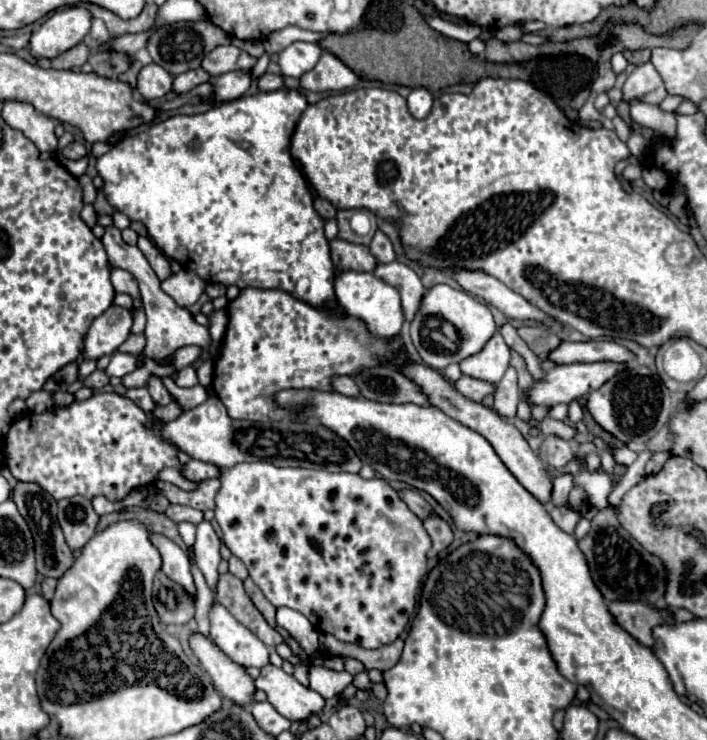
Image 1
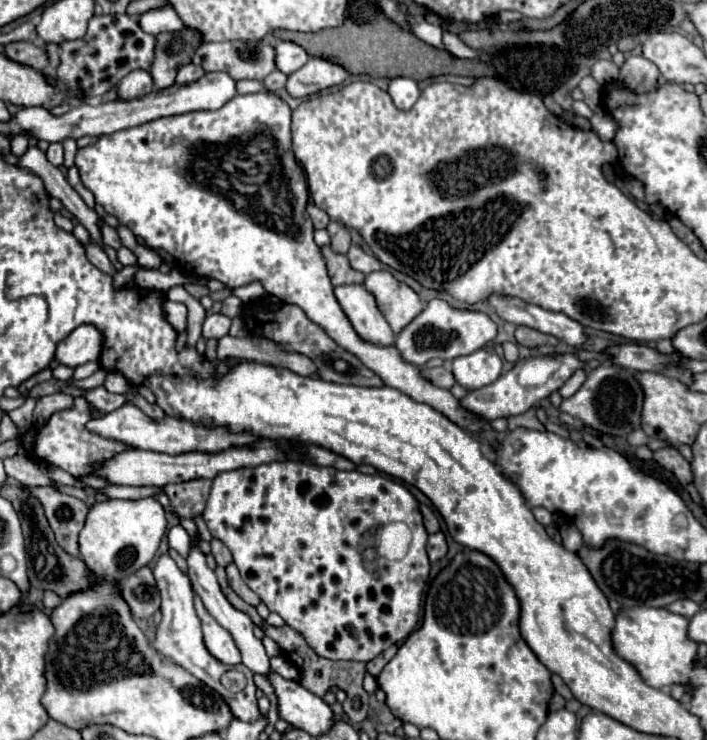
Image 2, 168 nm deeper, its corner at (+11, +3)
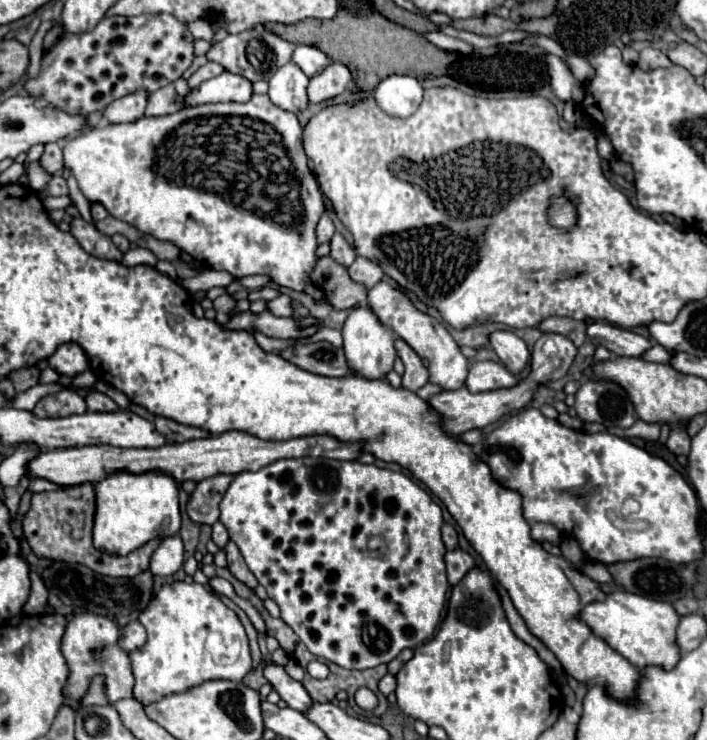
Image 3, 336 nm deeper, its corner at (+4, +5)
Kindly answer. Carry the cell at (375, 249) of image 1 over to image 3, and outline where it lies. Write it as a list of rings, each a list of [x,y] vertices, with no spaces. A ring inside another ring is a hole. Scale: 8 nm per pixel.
[[[356,257],[356,261],[348,267],[348,275],[352,277],[352,281],[362,283],[366,289],[372,289],[372,285],[376,285],[384,277],[382,267],[364,257]]]

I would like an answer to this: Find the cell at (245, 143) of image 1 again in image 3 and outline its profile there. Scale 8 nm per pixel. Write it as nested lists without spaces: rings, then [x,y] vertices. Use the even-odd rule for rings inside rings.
[[[254,95],[246,103],[210,103],[210,105],[196,105],[196,107],[186,107],[178,113],[164,115],[164,117],[142,117],[136,123],[122,123],[122,125],[106,125],[106,127],[94,127],[84,133],[78,133],[72,137],[64,147],[64,165],[70,169],[70,173],[76,177],[80,191],[90,203],[102,203],[106,211],[142,233],[154,235],[160,241],[170,241],[178,245],[182,251],[192,255],[198,261],[206,261],[212,269],[218,271],[228,271],[236,279],[248,277],[248,275],[270,275],[272,281],[280,287],[290,287],[296,291],[310,293],[316,299],[324,299],[324,293],[312,285],[310,273],[316,267],[316,223],[320,215],[324,213],[324,201],[322,201],[322,191],[318,187],[316,177],[312,175],[308,167],[308,159],[302,147],[302,127],[296,119],[294,113],[288,113],[280,107],[276,107],[266,95]],[[258,167],[264,167],[264,173],[258,171]],[[274,179],[274,181],[272,181]]]

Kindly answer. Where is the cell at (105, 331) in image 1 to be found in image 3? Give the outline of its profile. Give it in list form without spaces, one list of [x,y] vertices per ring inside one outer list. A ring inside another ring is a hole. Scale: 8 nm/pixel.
[[[66,343],[66,345],[60,345],[52,357],[48,357],[48,365],[60,375],[74,377],[88,369],[88,357],[84,355],[80,345]]]

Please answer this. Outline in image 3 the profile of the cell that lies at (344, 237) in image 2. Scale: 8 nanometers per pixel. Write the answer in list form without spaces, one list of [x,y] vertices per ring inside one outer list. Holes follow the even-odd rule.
[[[336,233],[334,237],[332,237],[332,241],[330,241],[330,257],[336,261],[336,263],[340,263],[342,267],[350,267],[352,265],[352,261],[356,259],[356,253],[354,253],[354,249],[344,241],[344,237],[340,235],[340,233]]]

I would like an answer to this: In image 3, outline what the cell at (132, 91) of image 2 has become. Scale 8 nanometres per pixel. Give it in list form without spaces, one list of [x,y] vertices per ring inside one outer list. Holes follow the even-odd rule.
[[[142,91],[130,93],[130,95],[126,95],[126,97],[120,97],[120,99],[112,101],[112,103],[102,111],[102,117],[104,117],[108,123],[112,123],[112,125],[138,121],[140,117],[144,117],[146,101],[148,101],[148,95],[146,95],[146,93],[142,93]]]

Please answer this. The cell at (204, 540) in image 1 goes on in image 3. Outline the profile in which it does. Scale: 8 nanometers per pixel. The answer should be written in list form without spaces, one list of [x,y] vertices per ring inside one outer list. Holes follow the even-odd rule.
[[[264,663],[264,675],[272,683],[272,687],[278,691],[282,701],[286,701],[288,707],[306,713],[314,705],[314,699],[310,697],[310,693],[302,687],[302,683],[288,677],[284,667],[278,667],[274,663]]]

